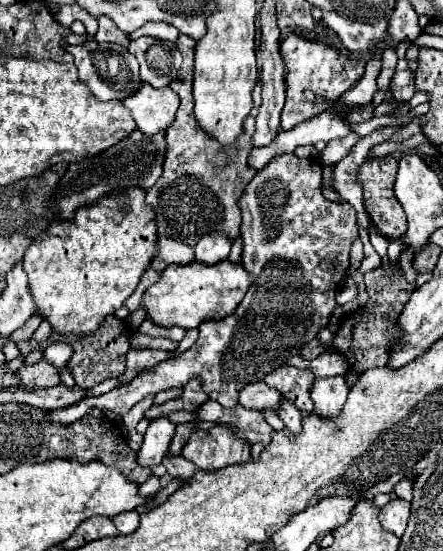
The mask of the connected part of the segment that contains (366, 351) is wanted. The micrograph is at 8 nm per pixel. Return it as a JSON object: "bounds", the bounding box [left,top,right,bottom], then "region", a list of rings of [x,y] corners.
{"bounds":[333,265,415,373],"region":[[[393,265],[395,275],[389,279],[381,267],[371,269],[365,273],[365,285],[369,293],[369,301],[359,307],[357,311],[345,315],[341,319],[339,331],[335,333],[333,345],[337,347],[339,353],[345,355],[349,367],[355,373],[363,373],[373,367],[383,367],[387,365],[387,341],[391,341],[391,329],[395,329],[395,317],[403,311],[403,305],[409,301],[415,283],[407,283],[407,279],[397,271]]]}

